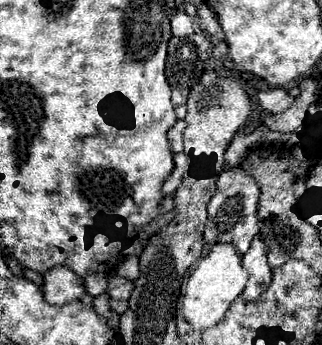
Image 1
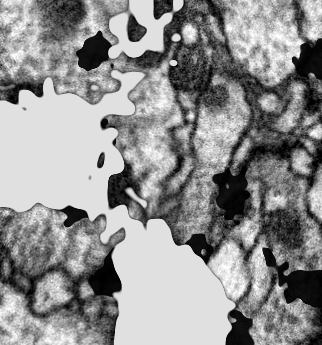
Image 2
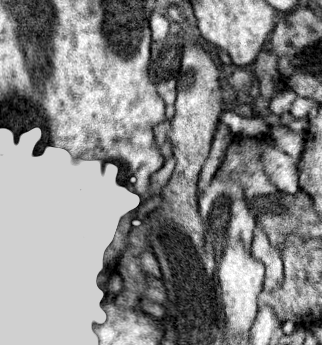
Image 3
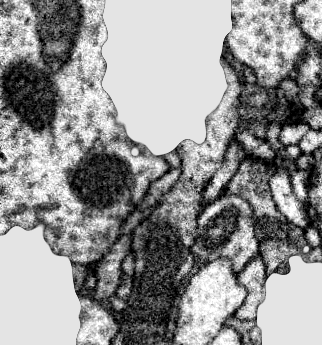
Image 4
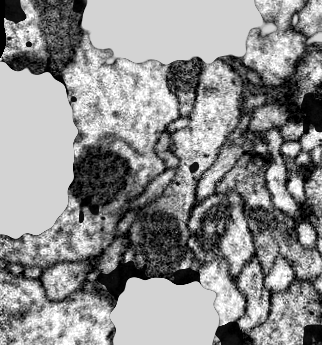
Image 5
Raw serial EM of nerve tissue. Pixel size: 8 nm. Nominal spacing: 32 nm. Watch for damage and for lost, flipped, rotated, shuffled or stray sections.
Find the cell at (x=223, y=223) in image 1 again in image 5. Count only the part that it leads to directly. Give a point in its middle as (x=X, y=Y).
(x=218, y=225)

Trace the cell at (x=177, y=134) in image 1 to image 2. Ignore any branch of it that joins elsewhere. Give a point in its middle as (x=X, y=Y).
(x=182, y=136)

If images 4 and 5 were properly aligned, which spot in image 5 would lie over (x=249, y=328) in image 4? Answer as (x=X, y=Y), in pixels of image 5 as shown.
(x=252, y=333)

